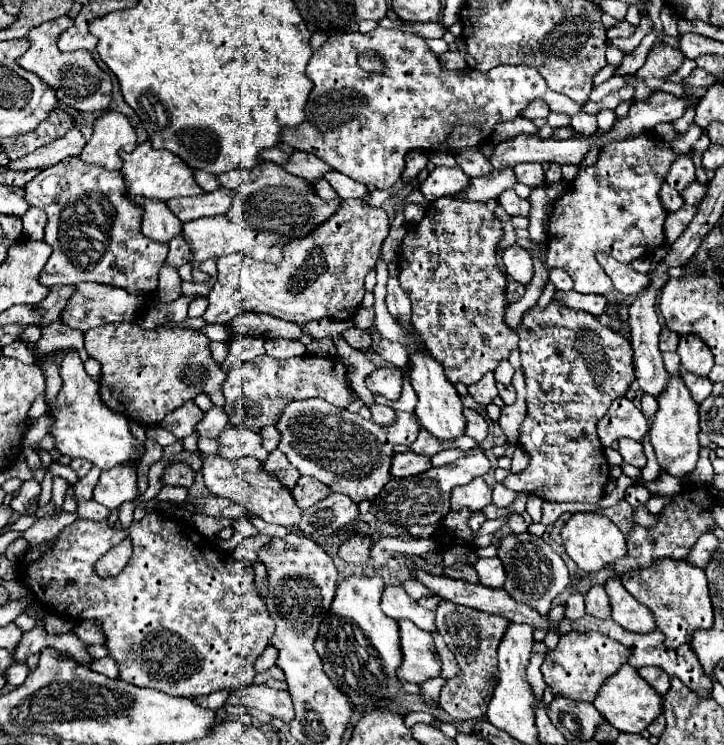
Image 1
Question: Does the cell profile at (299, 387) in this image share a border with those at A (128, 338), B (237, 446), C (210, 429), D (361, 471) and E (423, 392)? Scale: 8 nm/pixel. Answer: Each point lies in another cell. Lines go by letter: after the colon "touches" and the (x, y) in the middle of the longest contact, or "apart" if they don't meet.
A: touches (222, 390)
B: touches (246, 427)
C: touches (227, 416)
D: touches (309, 398)
E: apart

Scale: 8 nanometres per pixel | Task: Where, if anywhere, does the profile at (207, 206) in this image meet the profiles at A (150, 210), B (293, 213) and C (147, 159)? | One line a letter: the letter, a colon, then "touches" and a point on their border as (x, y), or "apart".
A: touches (173, 213)
B: touches (209, 216)
C: touches (183, 196)

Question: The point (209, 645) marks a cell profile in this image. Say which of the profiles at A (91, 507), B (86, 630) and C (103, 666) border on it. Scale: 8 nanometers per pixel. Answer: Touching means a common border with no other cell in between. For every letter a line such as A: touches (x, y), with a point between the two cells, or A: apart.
A: touches (91, 520)
B: touches (100, 626)
C: touches (117, 663)

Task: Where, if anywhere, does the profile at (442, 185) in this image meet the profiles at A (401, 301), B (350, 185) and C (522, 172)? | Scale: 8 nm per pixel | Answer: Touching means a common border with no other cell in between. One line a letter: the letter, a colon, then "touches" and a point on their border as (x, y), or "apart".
A: apart
B: apart
C: apart

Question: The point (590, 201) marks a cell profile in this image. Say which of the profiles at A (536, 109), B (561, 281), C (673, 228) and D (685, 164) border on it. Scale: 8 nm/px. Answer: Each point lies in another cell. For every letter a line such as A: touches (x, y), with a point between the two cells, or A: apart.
A: apart
B: touches (565, 272)
C: touches (664, 229)
D: touches (669, 168)

